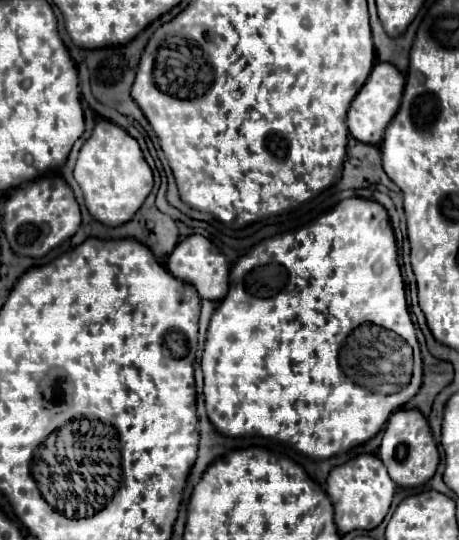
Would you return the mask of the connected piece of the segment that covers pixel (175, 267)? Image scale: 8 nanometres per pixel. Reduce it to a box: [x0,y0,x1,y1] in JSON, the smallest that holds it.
[167,235,229,301]

